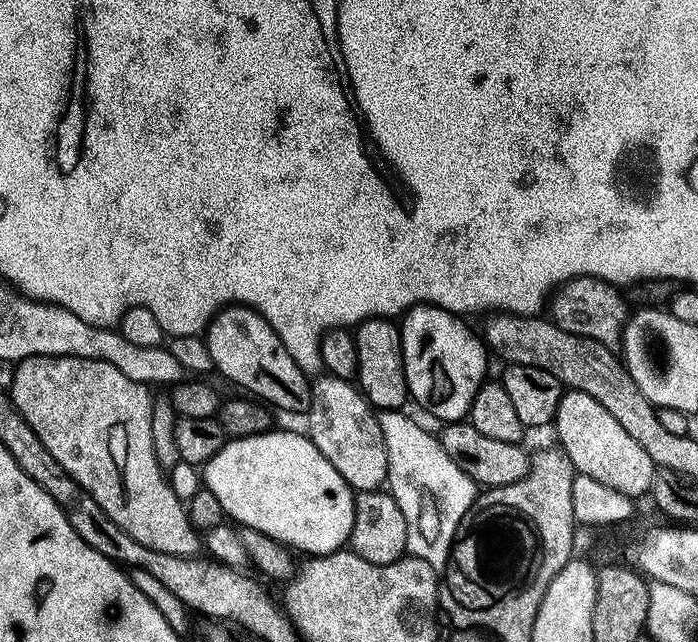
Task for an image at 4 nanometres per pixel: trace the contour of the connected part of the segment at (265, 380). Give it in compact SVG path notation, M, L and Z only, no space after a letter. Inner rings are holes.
M233 304L220 309L212 317L212 321L208 324L206 339L213 369L217 373L220 371L230 383L237 384L240 387L237 389L243 390L249 397L255 398L273 409L279 410L281 408L284 412L307 413L312 401L312 385L309 373L300 369L298 362L294 362L294 358L290 358L290 350L286 350L286 346L282 346L282 338L273 330L270 322L266 322L266 318L259 316L250 307Z

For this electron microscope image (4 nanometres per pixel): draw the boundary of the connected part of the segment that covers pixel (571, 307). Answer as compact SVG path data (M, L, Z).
M577 276L575 280L567 280L550 296L552 323L570 334L578 334L590 338L599 344L619 345L620 334L624 331L626 311L624 300L620 297L621 289L604 278L594 276Z

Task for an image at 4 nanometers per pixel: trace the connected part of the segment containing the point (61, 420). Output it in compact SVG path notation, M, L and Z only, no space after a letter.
M31 356L19 361L15 368L10 387L14 406L18 406L22 418L34 426L34 434L42 438L42 446L54 454L62 470L66 470L66 474L74 478L74 482L78 482L78 486L82 486L82 490L86 490L86 494L90 494L90 498L94 498L94 502L98 502L104 513L117 526L122 526L134 542L142 542L142 546L150 546L150 550L162 554L195 557L199 553L196 551L202 548L201 533L188 516L185 501L180 501L168 485L165 469L154 454L154 438L150 438L154 396L148 393L151 392L149 385L126 378L126 374L110 366L110 362L90 358Z

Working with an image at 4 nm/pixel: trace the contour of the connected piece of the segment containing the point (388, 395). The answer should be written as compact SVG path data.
M375 316L355 325L357 374L355 383L373 409L394 412L409 403L408 383L404 369L404 351L400 324L395 319Z

